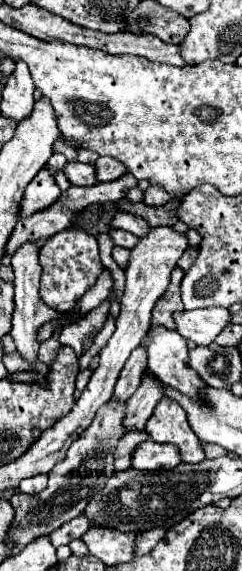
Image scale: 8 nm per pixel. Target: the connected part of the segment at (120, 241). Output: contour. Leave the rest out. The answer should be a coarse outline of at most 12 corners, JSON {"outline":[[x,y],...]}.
{"outline":[[111,229],[113,243],[131,249],[137,237],[129,231]]}

